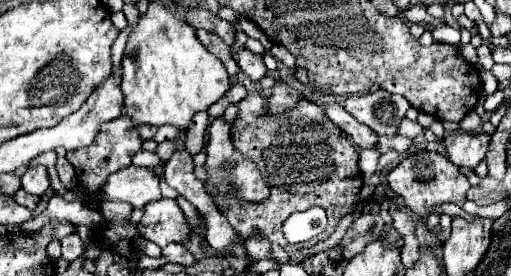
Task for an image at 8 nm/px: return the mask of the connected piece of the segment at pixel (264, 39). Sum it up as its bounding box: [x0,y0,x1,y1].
[240,16,272,52]

